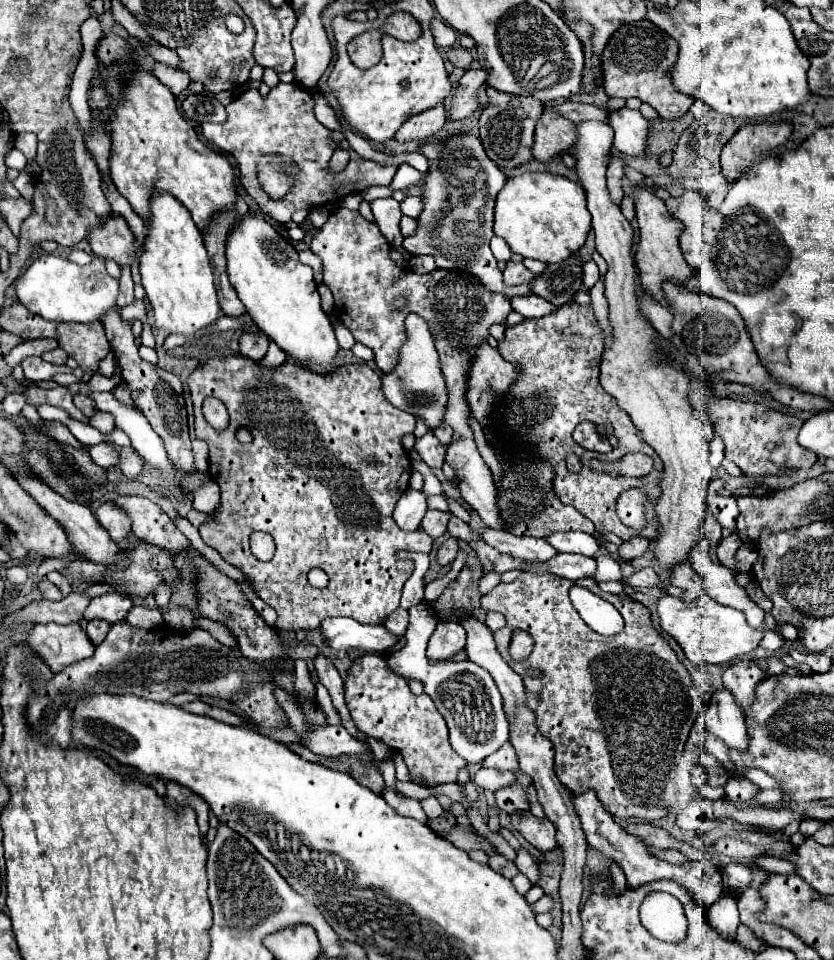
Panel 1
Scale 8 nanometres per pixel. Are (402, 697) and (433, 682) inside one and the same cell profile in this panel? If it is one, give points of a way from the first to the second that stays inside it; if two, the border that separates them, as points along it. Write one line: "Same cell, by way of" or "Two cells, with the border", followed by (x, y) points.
Two cells, with the border (423, 693), (428, 694), (432, 698), (436, 708), (444, 717), (449, 730), (450, 744), (454, 748), (455, 753), (462, 757)

